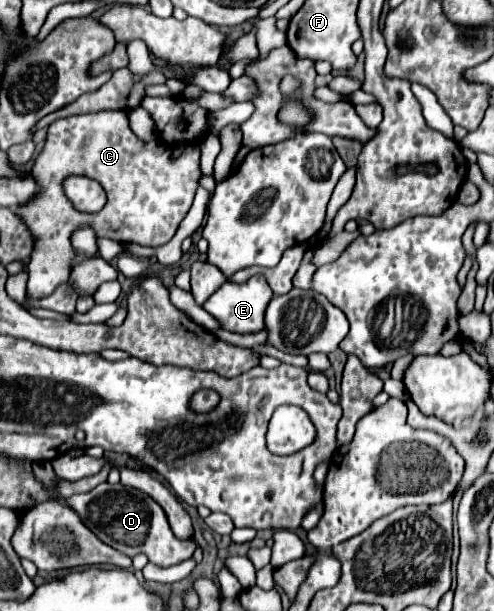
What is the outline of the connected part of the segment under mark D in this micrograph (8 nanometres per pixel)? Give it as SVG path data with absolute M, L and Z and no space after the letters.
M102 483L86 495L68 497L66 505L74 513L78 513L78 517L84 521L84 525L100 541L118 549L120 553L126 553L128 557L146 553L150 563L154 563L158 567L170 567L184 559L190 559L196 549L194 541L182 541L182 539L174 537L174 533L166 521L166 513L162 513L162 507L150 495L146 495L138 489L124 487L122 483L118 483L118 485Z

